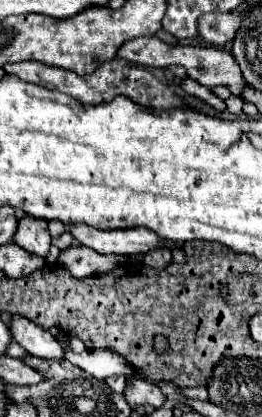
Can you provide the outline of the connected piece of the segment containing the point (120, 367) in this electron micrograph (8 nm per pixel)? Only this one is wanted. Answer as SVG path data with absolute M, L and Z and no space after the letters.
M58 338L58 342L64 348L64 358L70 360L72 364L84 368L86 372L90 372L96 378L108 378L108 376L132 376L134 368L116 352L108 350L108 348L100 348L100 350L86 350L82 354L74 354L70 350L70 344L66 338Z

